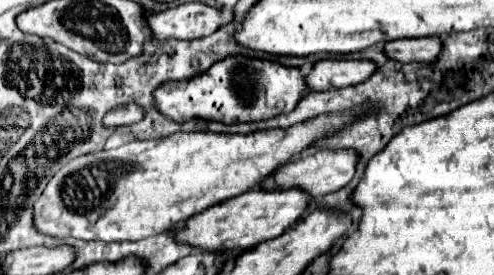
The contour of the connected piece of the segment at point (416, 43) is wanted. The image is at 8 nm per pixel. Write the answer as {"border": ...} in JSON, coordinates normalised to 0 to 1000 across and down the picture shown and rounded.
{"border":[[[860,131],[848,145],[791,145],[779,160],[779,189],[791,218],[808,225],[852,225],[872,233],[889,204],[897,145],[885,131]]]}

